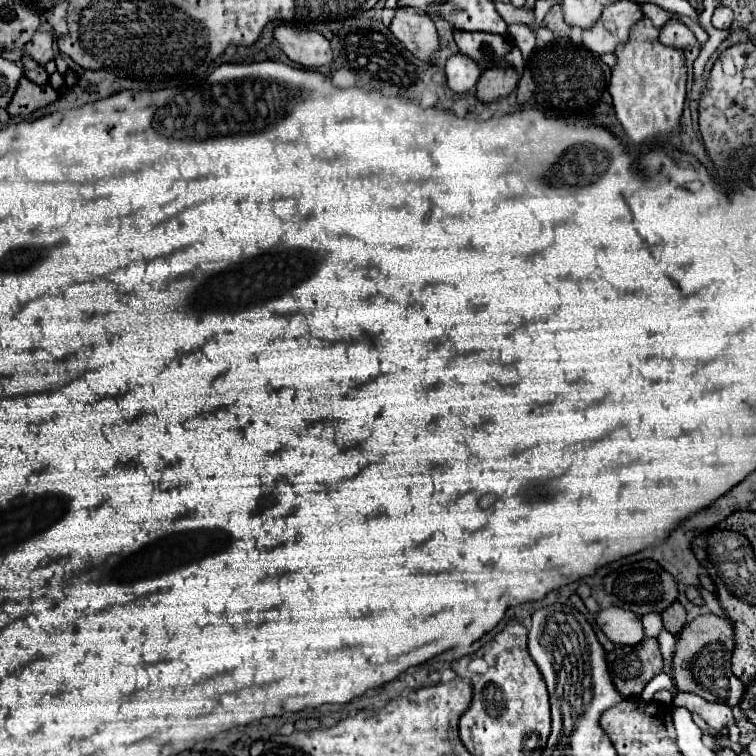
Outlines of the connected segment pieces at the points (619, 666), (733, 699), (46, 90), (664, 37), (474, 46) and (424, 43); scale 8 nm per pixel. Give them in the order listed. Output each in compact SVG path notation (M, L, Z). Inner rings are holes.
M644 637L638 645L616 647L606 655L612 683L626 699L640 697L646 683L662 671L662 655L658 641Z
M700 615L686 623L676 635L676 649L672 655L672 681L682 693L696 693L706 701L716 701L724 705L738 705L744 695L744 685L732 673L732 649L734 649L734 629L726 617ZM720 631L720 641L718 641Z
M26 77L20 79L20 85L16 89L16 97L8 105L8 113L12 117L26 117L50 103L54 103L58 93L50 85L36 85L28 81Z
M672 19L668 21L662 29L660 29L660 37L658 37L664 45L672 45L672 47L680 47L680 49L688 49L688 47L696 47L698 39L694 37L694 33L680 21Z
M454 31L454 39L460 53L476 61L482 69L498 67L500 61L512 51L512 45L504 35Z
M398 9L396 17L390 23L390 29L392 29L392 35L420 61L432 61L434 55L440 49L438 31L436 31L432 19L428 15L424 15L424 13L412 13L412 9Z

